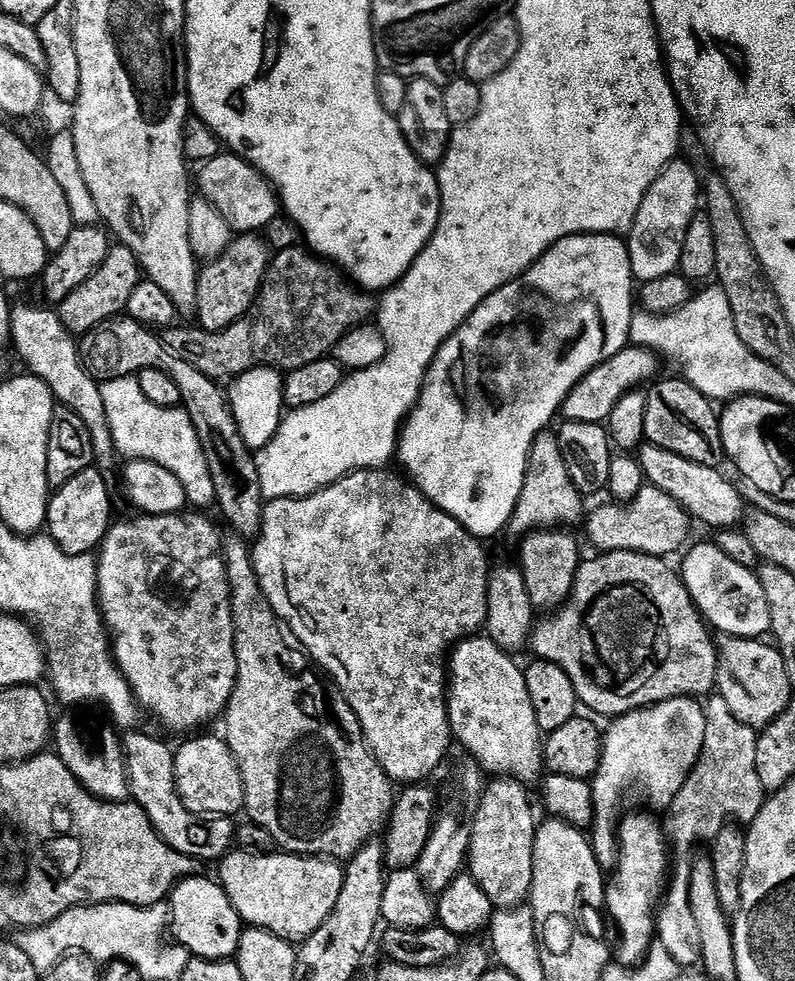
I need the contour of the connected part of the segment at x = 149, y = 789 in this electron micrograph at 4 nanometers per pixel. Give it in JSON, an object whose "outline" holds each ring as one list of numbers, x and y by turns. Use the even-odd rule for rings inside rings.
{"outline":[[132,730,123,737,122,747,128,766,128,787,131,799,150,818,154,830,178,854,186,854,197,862,219,862,228,855,236,836,233,821,227,816,203,816,186,810,182,798,176,793,176,758,173,749,160,740,147,736,141,730]]}

